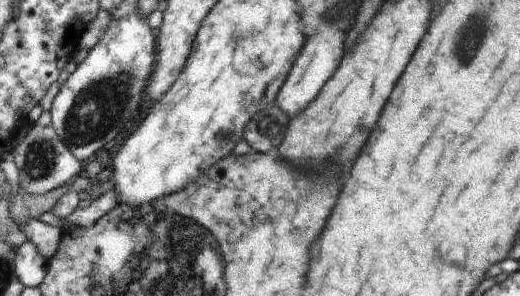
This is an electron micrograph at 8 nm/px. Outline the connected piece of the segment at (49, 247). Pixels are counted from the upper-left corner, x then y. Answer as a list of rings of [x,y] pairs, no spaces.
[[[29,218],[25,224],[20,225],[28,240],[34,242],[40,248],[46,258],[56,256],[62,244],[65,228],[45,224],[42,220]]]

